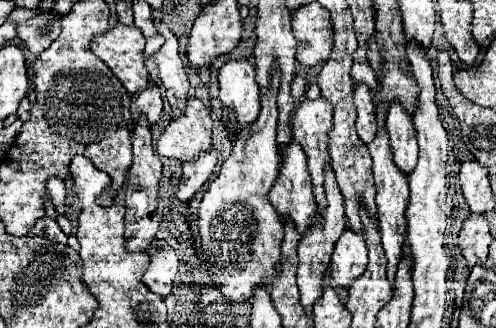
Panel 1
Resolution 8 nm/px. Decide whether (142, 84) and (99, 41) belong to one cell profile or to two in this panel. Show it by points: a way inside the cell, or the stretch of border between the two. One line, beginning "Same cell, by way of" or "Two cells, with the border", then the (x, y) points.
Same cell, by way of (135, 78), (138, 63), (136, 57), (133, 50)

